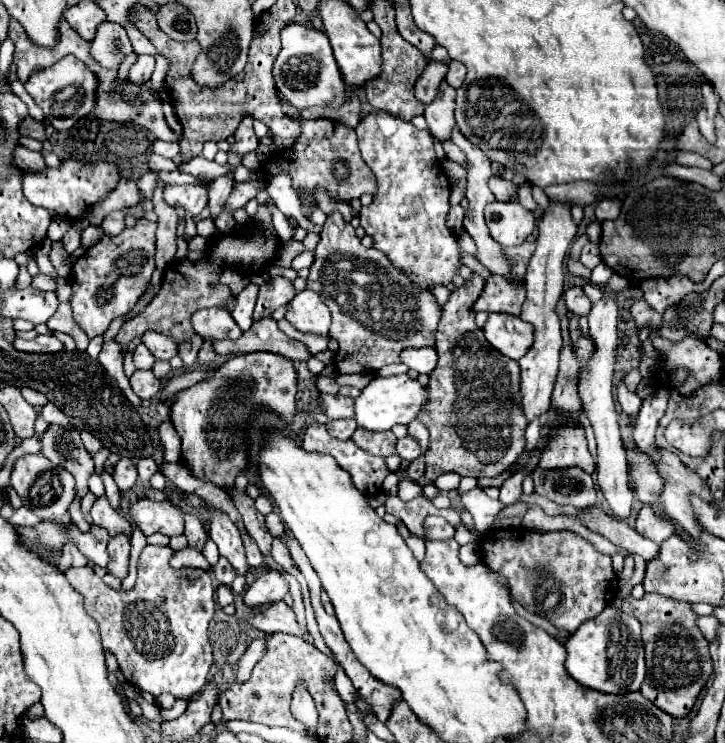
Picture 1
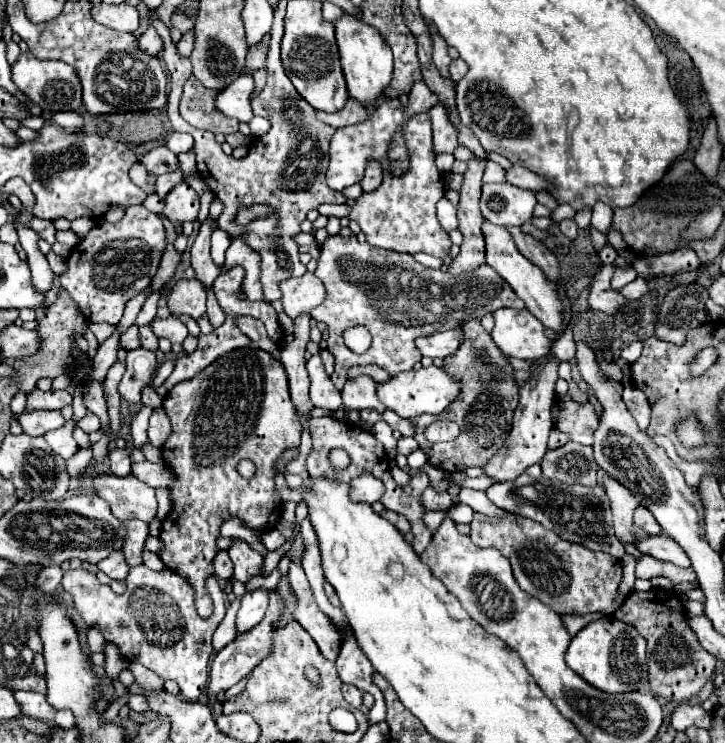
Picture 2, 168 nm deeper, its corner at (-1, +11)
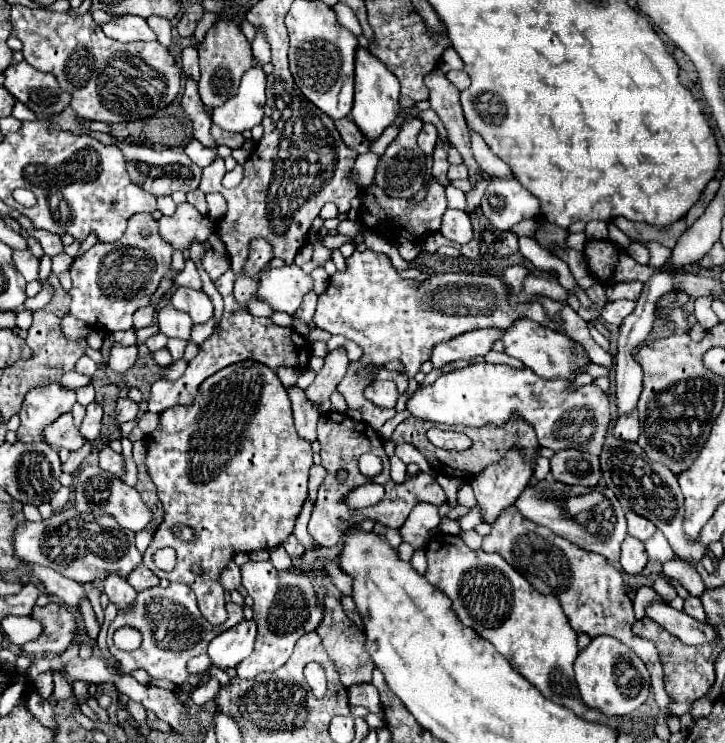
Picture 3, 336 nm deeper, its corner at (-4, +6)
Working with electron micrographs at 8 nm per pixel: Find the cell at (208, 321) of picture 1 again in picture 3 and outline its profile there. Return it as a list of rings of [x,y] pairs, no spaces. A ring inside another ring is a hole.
[[[187,286],[175,288],[171,294],[171,306],[175,310],[187,312],[193,324],[203,324],[213,316],[213,302],[203,290],[193,290]]]

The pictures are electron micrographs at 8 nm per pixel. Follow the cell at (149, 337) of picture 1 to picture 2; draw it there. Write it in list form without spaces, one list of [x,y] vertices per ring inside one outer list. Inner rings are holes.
[[[170,315],[170,317],[166,317],[166,319],[154,319],[152,321],[152,331],[158,335],[158,337],[164,337],[164,339],[168,339],[170,343],[182,343],[184,339],[186,339],[186,335],[188,335],[188,329],[186,329],[186,325],[178,319],[178,317],[174,317],[174,315]]]

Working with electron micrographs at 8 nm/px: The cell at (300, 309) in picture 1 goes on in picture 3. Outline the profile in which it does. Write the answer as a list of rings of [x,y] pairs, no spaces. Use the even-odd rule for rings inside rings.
[[[281,266],[261,274],[259,296],[265,298],[275,310],[295,314],[301,306],[303,296],[313,290],[313,278],[299,266]]]

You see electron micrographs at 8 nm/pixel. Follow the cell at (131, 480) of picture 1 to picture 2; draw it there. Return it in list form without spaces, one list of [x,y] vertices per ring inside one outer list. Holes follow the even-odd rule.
[[[112,449],[108,453],[108,467],[114,475],[118,475],[118,477],[130,475],[130,465],[132,465],[132,461],[130,461],[128,449]]]

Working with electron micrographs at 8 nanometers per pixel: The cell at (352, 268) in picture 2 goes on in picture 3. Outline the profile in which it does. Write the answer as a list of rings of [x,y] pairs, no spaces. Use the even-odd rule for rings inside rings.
[[[355,250],[345,262],[347,270],[331,274],[325,292],[319,294],[313,322],[317,328],[323,328],[331,334],[341,334],[361,346],[363,358],[349,364],[347,374],[337,386],[337,392],[341,392],[347,406],[351,410],[359,410],[363,420],[375,430],[381,430],[381,426],[395,416],[395,410],[375,408],[371,402],[365,402],[365,398],[361,398],[361,386],[365,386],[365,378],[357,378],[359,368],[363,368],[365,364],[385,366],[393,360],[399,360],[403,364],[405,378],[411,380],[419,372],[421,364],[429,360],[431,348],[437,342],[481,328],[505,330],[513,324],[513,320],[521,316],[535,320],[541,326],[565,330],[565,334],[585,346],[595,364],[609,370],[613,368],[613,358],[591,338],[587,322],[571,306],[563,308],[563,324],[557,326],[553,320],[547,318],[543,306],[539,306],[537,302],[511,304],[507,298],[505,282],[497,274],[435,274],[417,284],[415,280],[401,278],[387,254],[379,254],[373,250]]]

